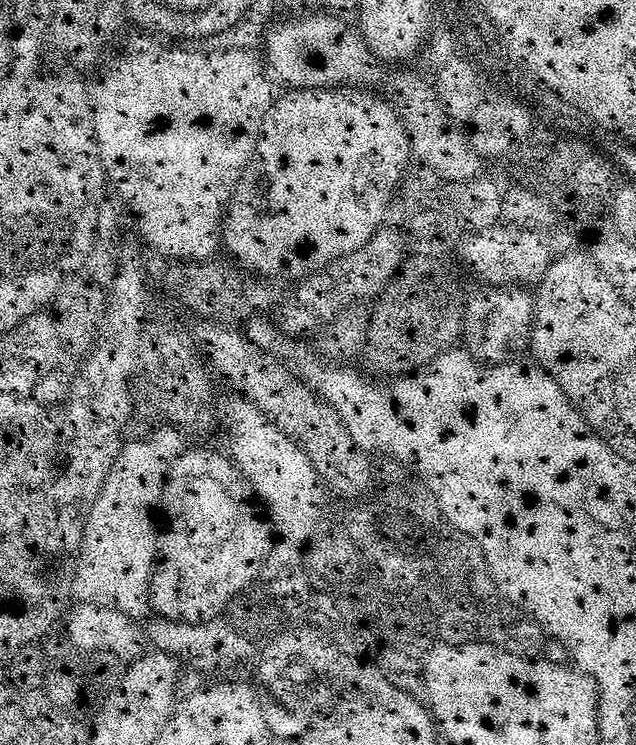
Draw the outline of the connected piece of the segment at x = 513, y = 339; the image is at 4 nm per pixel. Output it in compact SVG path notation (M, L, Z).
M484 286L481 292L467 297L464 305L464 335L463 347L475 360L482 364L504 364L508 360L515 360L521 354L527 353L532 339L532 313L534 311L534 296L524 286Z

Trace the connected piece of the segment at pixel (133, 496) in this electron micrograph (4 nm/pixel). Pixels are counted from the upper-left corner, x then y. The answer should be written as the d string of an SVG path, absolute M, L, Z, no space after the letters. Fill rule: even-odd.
M163 426L164 428L156 428L149 434L148 440L132 440L123 445L118 454L118 458L114 458L114 462L110 466L110 474L106 474L106 482L102 482L102 490L98 490L98 498L94 498L94 506L90 506L88 517L86 518L86 526L82 534L82 542L80 543L80 557L76 560L76 577L72 580L72 590L77 601L85 604L96 604L99 608L113 608L122 614L129 616L131 620L140 622L149 615L152 603L148 597L148 587L152 581L152 570L158 559L158 524L152 521L152 511L157 511L158 505L161 503L164 494L164 482L168 479L168 470L172 467L177 456L182 451L180 445L181 429L176 426Z

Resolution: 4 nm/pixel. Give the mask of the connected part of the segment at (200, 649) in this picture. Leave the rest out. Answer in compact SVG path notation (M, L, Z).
M164 616L151 617L145 627L147 643L157 652L174 656L198 672L218 672L244 663L252 654L253 641L234 627L225 617L202 623L184 623Z

